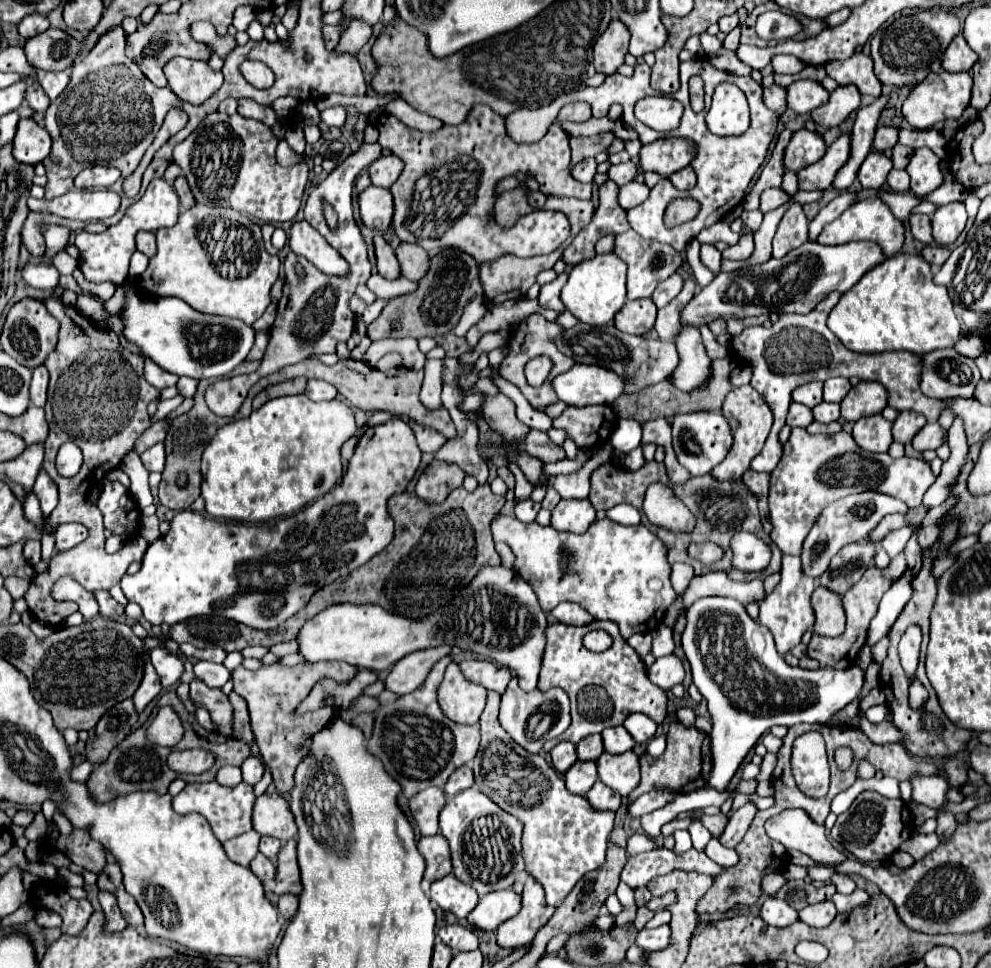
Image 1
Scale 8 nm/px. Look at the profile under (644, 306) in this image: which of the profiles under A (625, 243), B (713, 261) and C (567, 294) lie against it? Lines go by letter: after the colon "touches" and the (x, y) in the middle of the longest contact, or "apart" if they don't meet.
A: touches (638, 298)
B: apart
C: touches (618, 311)

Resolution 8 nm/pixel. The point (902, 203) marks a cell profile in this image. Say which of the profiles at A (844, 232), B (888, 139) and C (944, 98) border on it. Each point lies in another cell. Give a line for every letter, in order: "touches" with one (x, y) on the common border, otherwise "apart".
A: touches (891, 210)
B: apart
C: apart

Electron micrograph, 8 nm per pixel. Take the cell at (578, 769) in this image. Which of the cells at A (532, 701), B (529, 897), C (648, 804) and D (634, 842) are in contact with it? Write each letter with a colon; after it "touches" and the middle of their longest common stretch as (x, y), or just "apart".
A: apart
B: apart
C: apart
D: apart

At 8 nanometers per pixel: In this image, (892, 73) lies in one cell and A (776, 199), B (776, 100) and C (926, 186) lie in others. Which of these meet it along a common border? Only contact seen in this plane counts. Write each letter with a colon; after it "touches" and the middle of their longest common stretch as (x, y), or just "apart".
A: apart
B: apart
C: apart

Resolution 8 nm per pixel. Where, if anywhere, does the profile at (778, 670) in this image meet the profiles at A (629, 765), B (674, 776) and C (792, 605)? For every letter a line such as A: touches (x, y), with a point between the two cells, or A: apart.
A: apart
B: touches (711, 760)
C: touches (772, 637)

